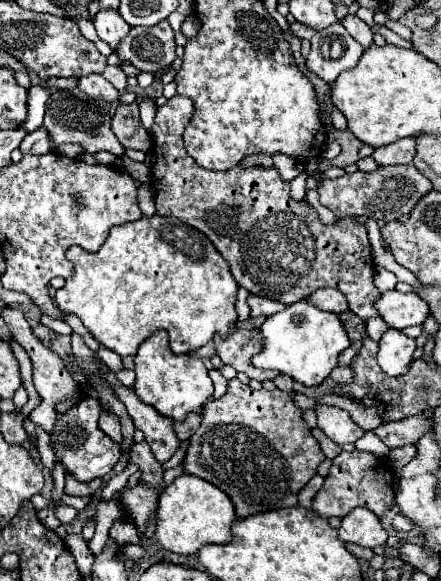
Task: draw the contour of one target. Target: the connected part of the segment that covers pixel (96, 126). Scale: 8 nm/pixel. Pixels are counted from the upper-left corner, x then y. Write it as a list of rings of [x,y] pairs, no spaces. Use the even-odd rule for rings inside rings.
[[[56,91],[50,95],[46,105],[46,117],[44,117],[44,129],[50,135],[50,141],[54,145],[62,143],[80,143],[86,153],[98,153],[98,151],[110,151],[116,157],[124,155],[124,147],[120,145],[118,137],[110,129],[112,115],[106,113],[96,101],[88,99],[86,95],[78,91]]]

